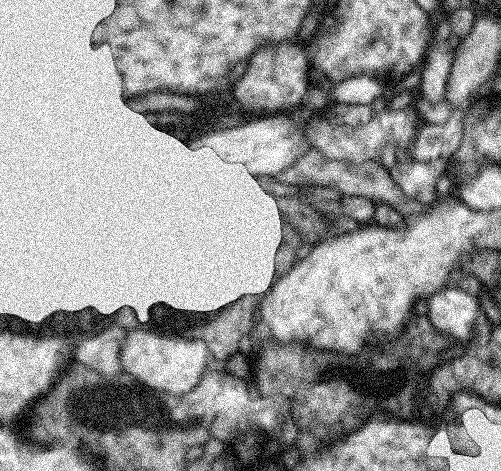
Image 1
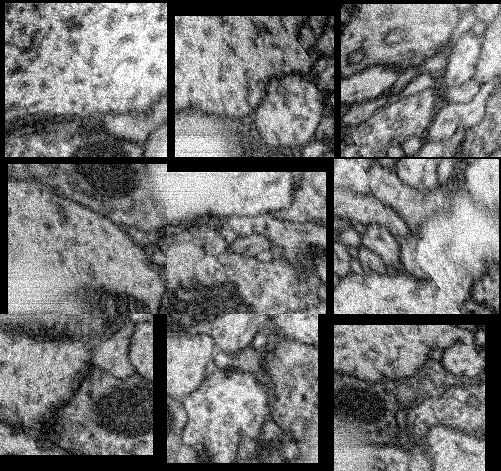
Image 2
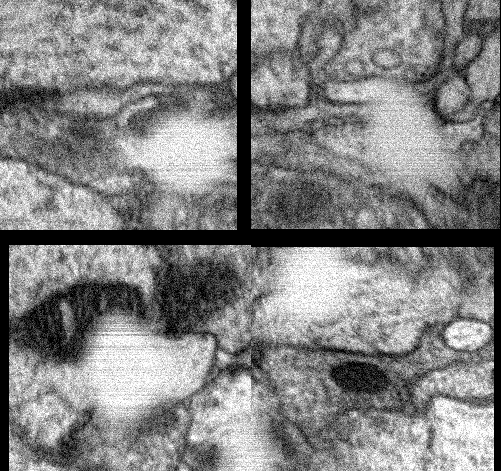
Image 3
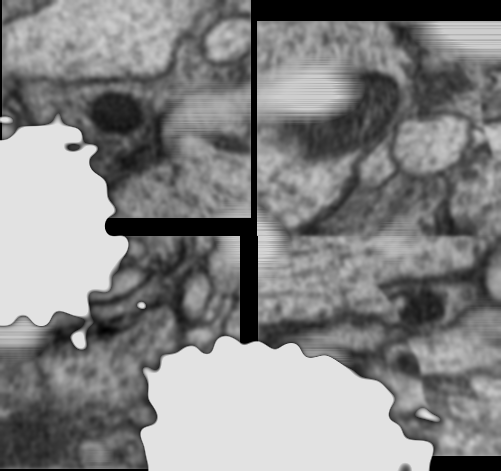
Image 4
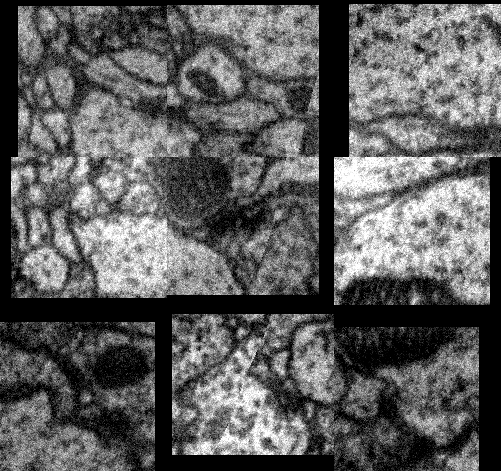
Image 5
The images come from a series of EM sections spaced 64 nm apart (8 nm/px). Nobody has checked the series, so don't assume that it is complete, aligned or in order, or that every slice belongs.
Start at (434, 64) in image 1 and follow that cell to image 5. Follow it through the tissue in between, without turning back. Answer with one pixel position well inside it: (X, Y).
(63, 88)

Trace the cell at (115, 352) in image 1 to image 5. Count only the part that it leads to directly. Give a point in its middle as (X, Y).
(362, 402)

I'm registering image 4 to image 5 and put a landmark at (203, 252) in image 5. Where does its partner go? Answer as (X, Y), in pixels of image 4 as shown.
(19, 23)

